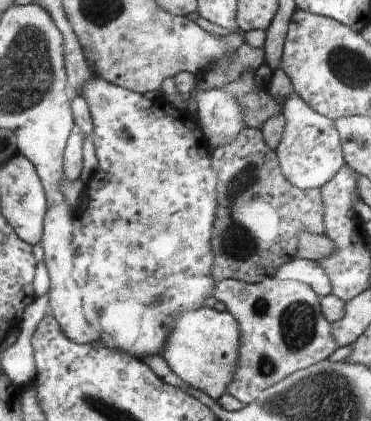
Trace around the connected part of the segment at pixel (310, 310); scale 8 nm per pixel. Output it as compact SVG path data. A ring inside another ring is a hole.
M266 278L256 284L244 283L238 279L226 279L216 283L213 295L225 306L227 312L237 320L241 329L241 352L238 359L237 374L230 383L226 394L232 395L242 404L255 402L264 391L289 378L298 371L324 362L337 350L332 325L321 311L320 298L314 294L312 287L297 280L277 280Z

